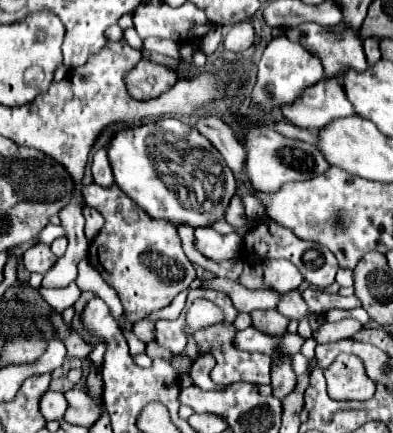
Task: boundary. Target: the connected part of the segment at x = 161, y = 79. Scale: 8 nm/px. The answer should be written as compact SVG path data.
M139 61L137 67L127 75L127 89L133 99L147 101L169 91L177 83L179 75L161 63Z

